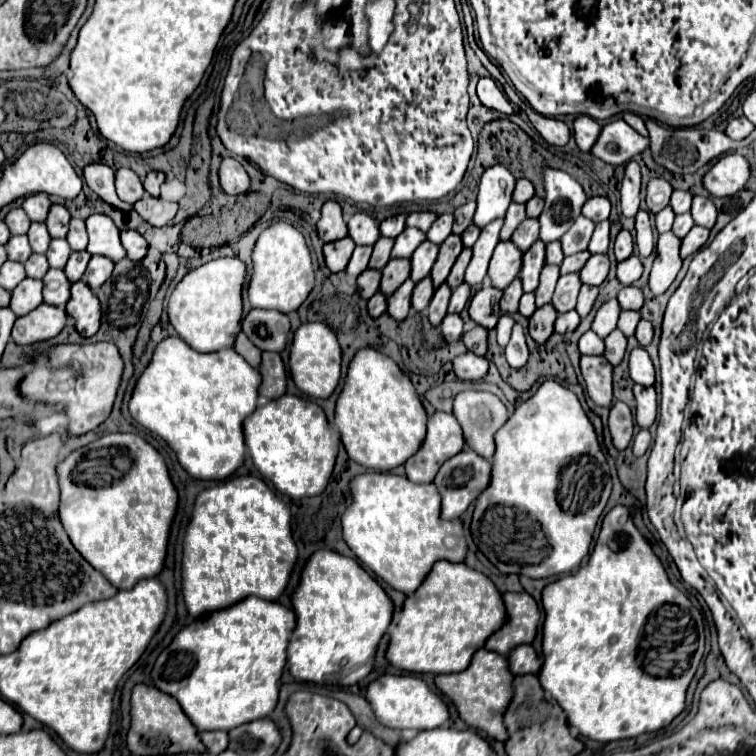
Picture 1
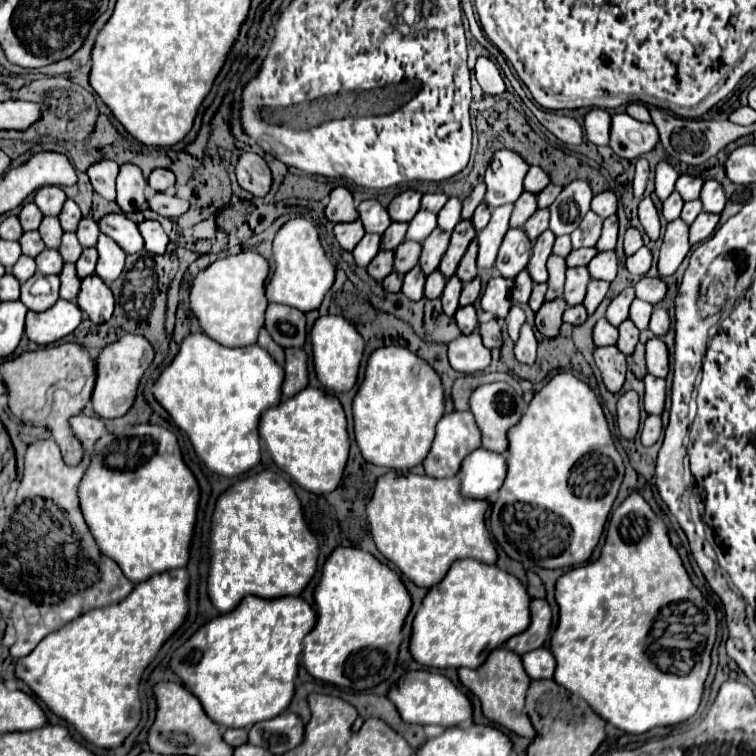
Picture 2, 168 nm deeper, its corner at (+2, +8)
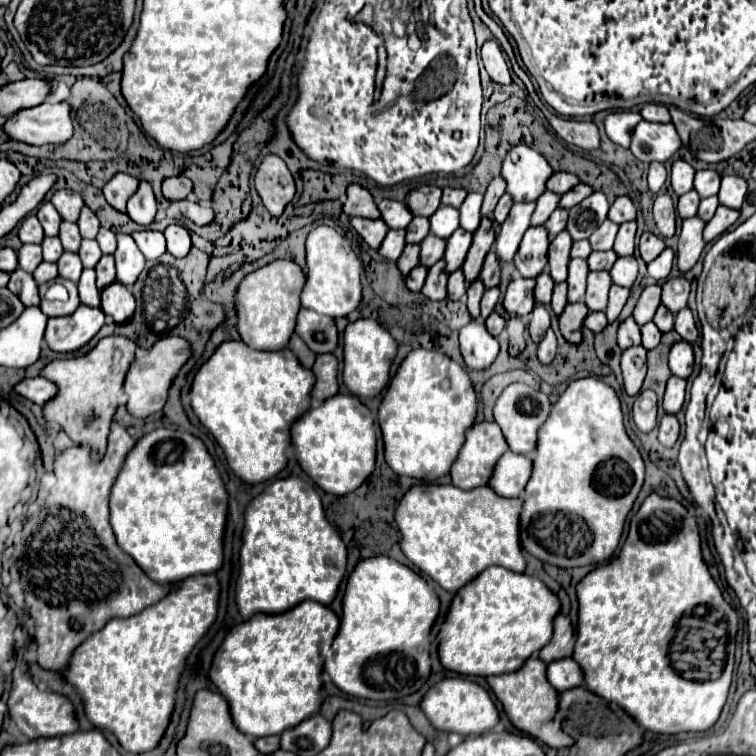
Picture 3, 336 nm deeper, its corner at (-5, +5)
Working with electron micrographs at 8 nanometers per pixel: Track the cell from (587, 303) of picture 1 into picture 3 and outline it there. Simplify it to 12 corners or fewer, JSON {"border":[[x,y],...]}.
{"border":[[610,287],[606,309],[608,323],[614,323],[624,309],[630,289]]}

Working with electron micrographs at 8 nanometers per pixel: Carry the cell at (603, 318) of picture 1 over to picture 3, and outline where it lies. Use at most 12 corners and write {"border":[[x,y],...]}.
{"border":[[660,285],[642,291],[634,309],[638,325],[650,323],[660,307]]}

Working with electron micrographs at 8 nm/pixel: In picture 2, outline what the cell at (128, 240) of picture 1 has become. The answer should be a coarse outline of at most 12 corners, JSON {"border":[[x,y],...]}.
{"border":[[141,222],[145,250],[163,254],[169,238],[159,222]]}

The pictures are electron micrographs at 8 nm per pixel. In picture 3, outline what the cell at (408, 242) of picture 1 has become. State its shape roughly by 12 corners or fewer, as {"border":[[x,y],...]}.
{"border":[[442,205],[430,217],[430,233],[448,239],[460,227],[460,211]]}

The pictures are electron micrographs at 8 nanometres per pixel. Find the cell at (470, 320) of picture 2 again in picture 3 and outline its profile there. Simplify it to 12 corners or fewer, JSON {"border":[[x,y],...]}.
{"border":[[498,313],[486,319],[490,335],[498,337],[506,327],[506,319]]}

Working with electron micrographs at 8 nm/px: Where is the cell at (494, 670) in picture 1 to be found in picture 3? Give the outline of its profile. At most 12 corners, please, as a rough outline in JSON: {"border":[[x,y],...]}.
{"border":[[544,661],[488,677],[506,715],[548,747],[570,747],[552,731],[558,691]]}

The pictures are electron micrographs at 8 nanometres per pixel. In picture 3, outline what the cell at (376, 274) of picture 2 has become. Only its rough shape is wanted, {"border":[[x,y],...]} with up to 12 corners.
{"border":[[406,245],[398,267],[408,275],[420,263],[420,245]]}

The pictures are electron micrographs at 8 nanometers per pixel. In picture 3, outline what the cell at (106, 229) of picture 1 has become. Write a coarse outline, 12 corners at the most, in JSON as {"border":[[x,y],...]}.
{"border":[[142,229],[132,237],[146,255],[158,259],[166,253],[162,231]]}

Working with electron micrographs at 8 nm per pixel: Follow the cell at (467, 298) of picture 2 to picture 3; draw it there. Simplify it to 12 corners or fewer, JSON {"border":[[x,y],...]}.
{"border":[[488,289],[482,297],[482,319],[494,311],[500,291]]}

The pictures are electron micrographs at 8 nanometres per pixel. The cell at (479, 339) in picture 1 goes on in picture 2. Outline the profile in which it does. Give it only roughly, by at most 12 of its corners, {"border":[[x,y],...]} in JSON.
{"border":[[497,320],[481,322],[479,334],[487,348],[501,348]]}

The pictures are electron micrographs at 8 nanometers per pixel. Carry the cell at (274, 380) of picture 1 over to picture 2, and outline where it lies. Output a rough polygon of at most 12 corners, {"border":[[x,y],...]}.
{"border":[[285,348],[283,396],[307,386],[307,354]]}

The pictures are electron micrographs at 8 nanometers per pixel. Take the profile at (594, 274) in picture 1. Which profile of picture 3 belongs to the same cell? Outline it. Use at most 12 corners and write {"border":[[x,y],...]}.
{"border":[[618,257],[612,281],[632,287],[638,277],[636,257]]}

